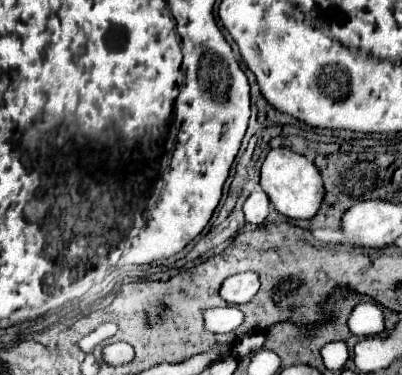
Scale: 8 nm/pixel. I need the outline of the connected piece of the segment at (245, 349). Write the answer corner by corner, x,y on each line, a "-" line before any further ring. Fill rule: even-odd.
252,334
252,336
244,336
236,346
234,346
234,354
236,356
246,356
256,352
258,348
264,346
264,334

